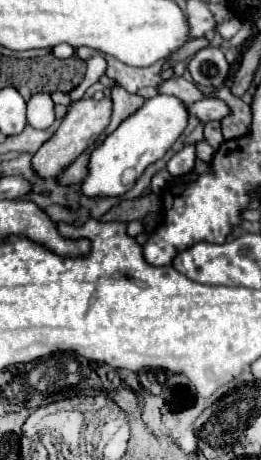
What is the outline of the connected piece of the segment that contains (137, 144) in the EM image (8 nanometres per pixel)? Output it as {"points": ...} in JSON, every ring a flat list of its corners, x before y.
{"points":[[157,94,155,98,147,100,141,110,125,118,121,126,105,138,103,146,99,146,91,154,89,174,81,186,83,194,121,196,123,192,127,192,149,164,163,158,163,154,183,134,187,122,189,122,189,110,183,100,165,94]]}

